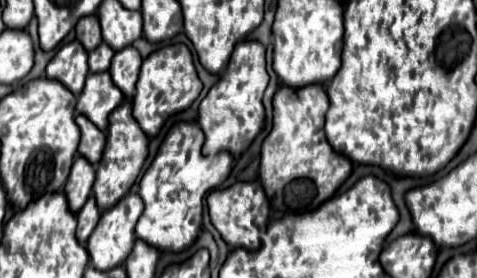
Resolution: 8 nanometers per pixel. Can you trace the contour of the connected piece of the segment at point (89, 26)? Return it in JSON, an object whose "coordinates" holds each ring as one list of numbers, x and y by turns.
{"coordinates":[[85,16,77,22,77,40,85,46,87,52,95,50,103,40,101,40,101,28,99,28,99,20,97,16]]}

